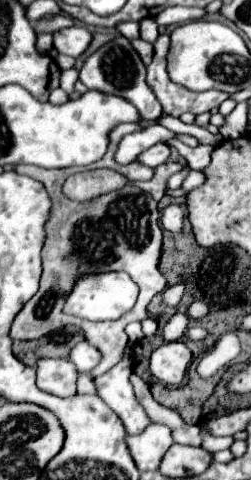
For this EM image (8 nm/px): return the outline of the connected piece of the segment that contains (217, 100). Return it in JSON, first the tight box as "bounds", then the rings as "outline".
{"bounds":[146,33,226,117],"outline":[[[162,33],[154,43],[154,59],[148,65],[148,75],[146,75],[146,83],[150,85],[152,93],[160,101],[162,113],[172,117],[180,117],[186,111],[200,115],[204,111],[220,107],[220,103],[226,99],[226,93],[222,91],[192,93],[168,79],[168,73],[166,73],[168,45],[170,45],[170,37]]]}

